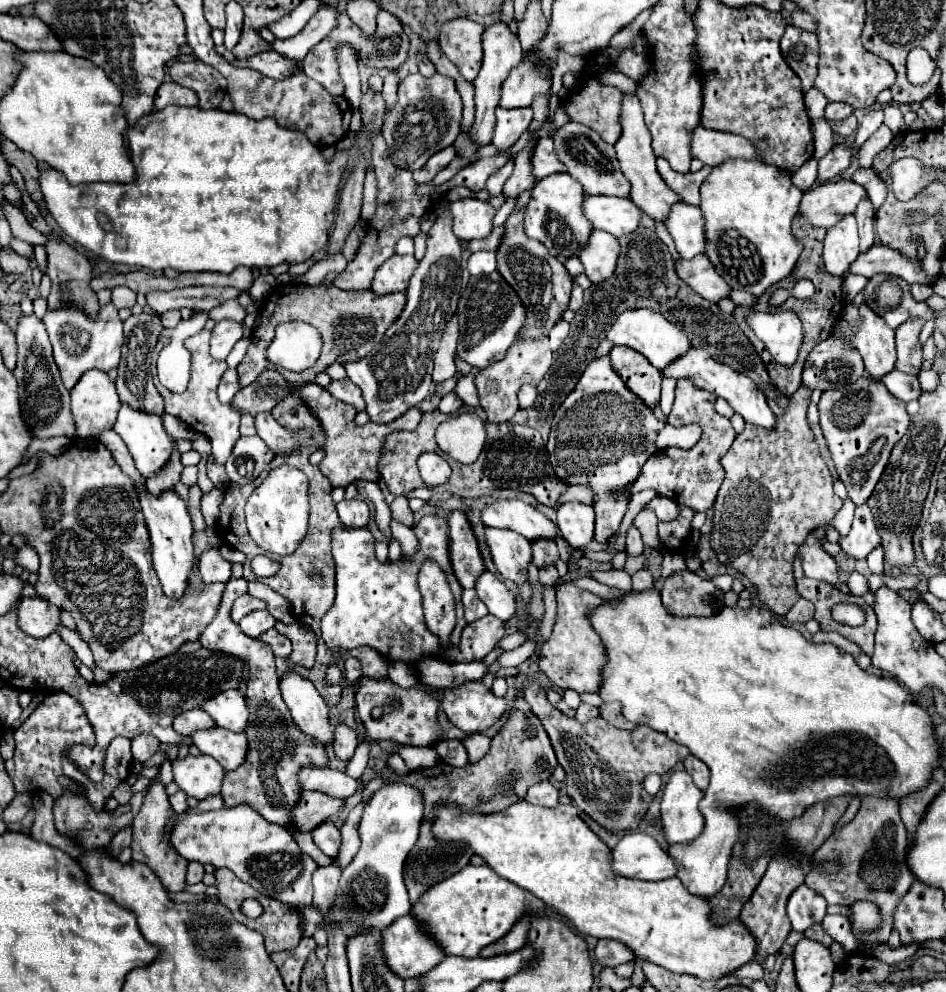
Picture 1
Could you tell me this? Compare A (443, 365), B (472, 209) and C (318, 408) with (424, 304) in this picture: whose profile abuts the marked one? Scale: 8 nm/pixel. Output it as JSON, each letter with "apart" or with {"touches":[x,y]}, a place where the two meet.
{"A":{"touches":[438,345]},"B":{"touches":[452,225]},"C":{"touches":[395,419]}}

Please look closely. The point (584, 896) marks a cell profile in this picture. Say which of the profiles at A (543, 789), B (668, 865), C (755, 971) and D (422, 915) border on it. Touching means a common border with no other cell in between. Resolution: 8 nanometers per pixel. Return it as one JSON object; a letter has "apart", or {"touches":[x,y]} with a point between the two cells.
{"A":{"touches":[540,805]},"B":{"touches":[633,878]},"C":{"touches":[742,965]},"D":{"touches":[516,884]}}

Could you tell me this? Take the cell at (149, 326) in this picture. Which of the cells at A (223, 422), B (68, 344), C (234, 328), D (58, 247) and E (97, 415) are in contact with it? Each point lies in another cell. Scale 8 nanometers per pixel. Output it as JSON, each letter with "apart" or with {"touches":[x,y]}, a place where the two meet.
{"A":{"touches":[163,399]},"B":{"touches":[122,344]},"C":"apart","D":"apart","E":{"touches":[117,392]}}

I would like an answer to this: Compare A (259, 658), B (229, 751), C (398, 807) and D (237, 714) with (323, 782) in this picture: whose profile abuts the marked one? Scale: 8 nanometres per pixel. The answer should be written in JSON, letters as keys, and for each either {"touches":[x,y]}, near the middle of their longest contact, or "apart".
{"A":{"touches":[306,766]},"B":"apart","C":"apart","D":"apart"}

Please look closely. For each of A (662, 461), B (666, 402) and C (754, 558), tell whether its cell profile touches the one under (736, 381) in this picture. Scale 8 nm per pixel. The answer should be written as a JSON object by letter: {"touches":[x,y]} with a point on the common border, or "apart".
{"A":{"touches":[698,386]},"B":{"touches":[670,377]},"C":{"touches":[763,427]}}

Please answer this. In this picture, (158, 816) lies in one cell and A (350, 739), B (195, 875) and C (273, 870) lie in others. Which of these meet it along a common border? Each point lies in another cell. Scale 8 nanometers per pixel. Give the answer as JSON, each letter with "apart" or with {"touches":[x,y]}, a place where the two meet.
{"A":"apart","B":{"touches":[186,872]},"C":{"touches":[180,854]}}

